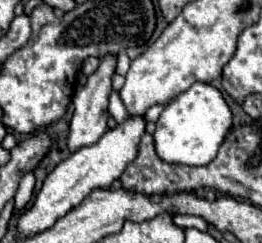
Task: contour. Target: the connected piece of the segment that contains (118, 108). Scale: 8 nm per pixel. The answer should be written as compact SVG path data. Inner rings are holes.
M116 90L110 94L108 110L110 110L110 114L116 118L116 122L124 122L124 120L130 118L130 114L128 114L128 110L124 108L124 104L122 104L122 100L120 100L120 96L118 96Z

